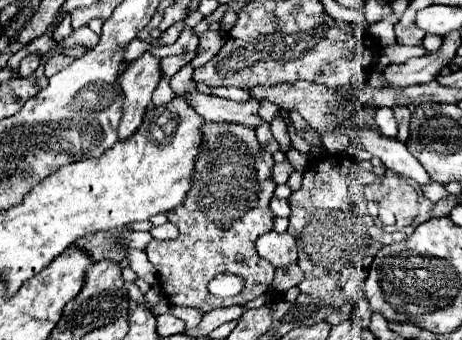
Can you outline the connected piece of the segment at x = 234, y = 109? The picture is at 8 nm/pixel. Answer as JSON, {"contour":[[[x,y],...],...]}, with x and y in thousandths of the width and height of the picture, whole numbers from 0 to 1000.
{"contour":[[[433,268],[394,274],[407,309],[442,350],[442,356],[481,356],[481,362],[524,362],[537,374],[558,374],[567,362],[558,338],[558,297],[498,297],[463,279],[442,279]]]}

